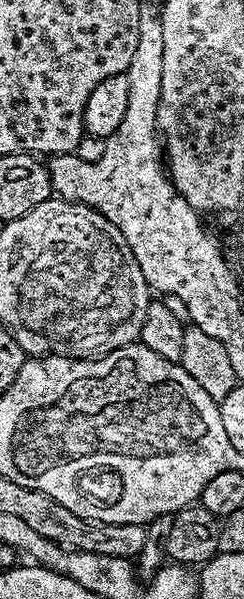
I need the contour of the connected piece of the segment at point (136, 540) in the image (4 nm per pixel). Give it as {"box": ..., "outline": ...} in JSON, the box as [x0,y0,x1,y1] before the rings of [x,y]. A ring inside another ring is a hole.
{"box":[26,487,147,558],"outline":[[[26,487],[26,518],[31,528],[40,532],[42,536],[58,543],[66,549],[76,549],[95,552],[100,555],[122,556],[134,558],[137,552],[143,550],[146,544],[147,529],[136,523],[108,523],[98,524],[85,517],[72,514],[64,506],[60,506],[52,498],[40,491],[30,490]]]}

